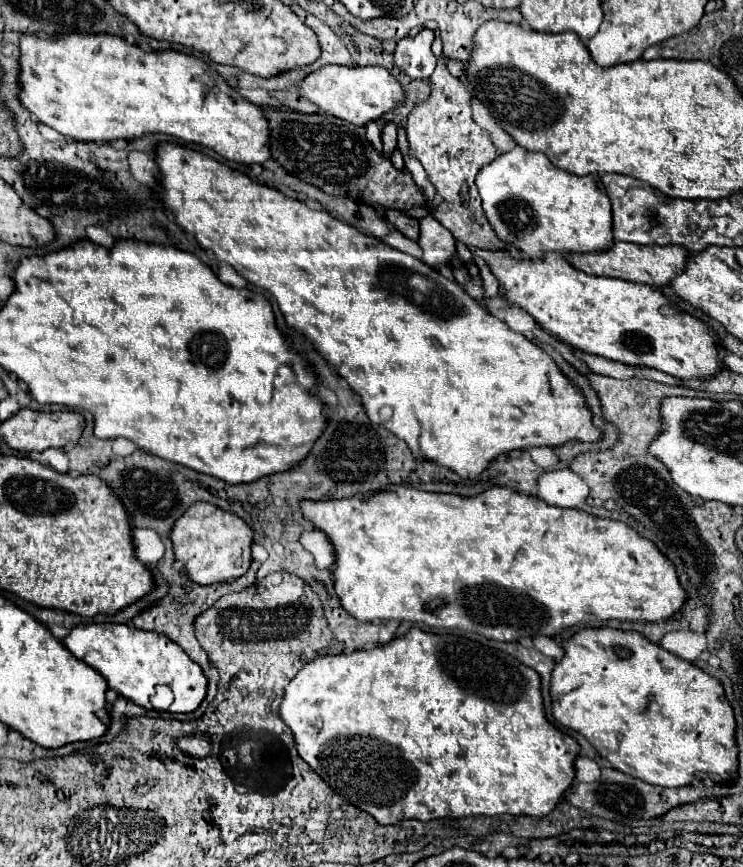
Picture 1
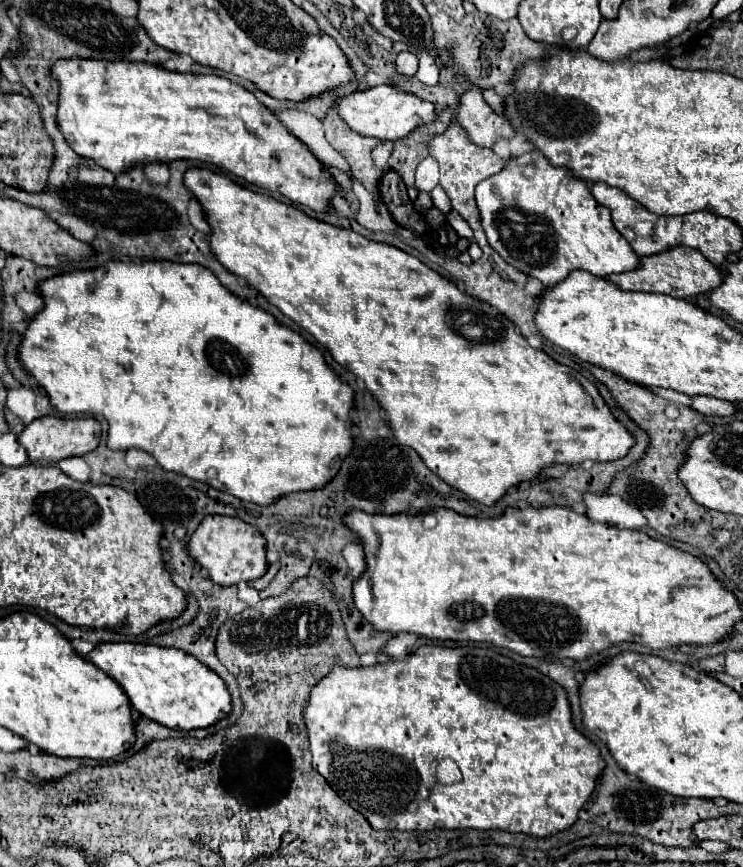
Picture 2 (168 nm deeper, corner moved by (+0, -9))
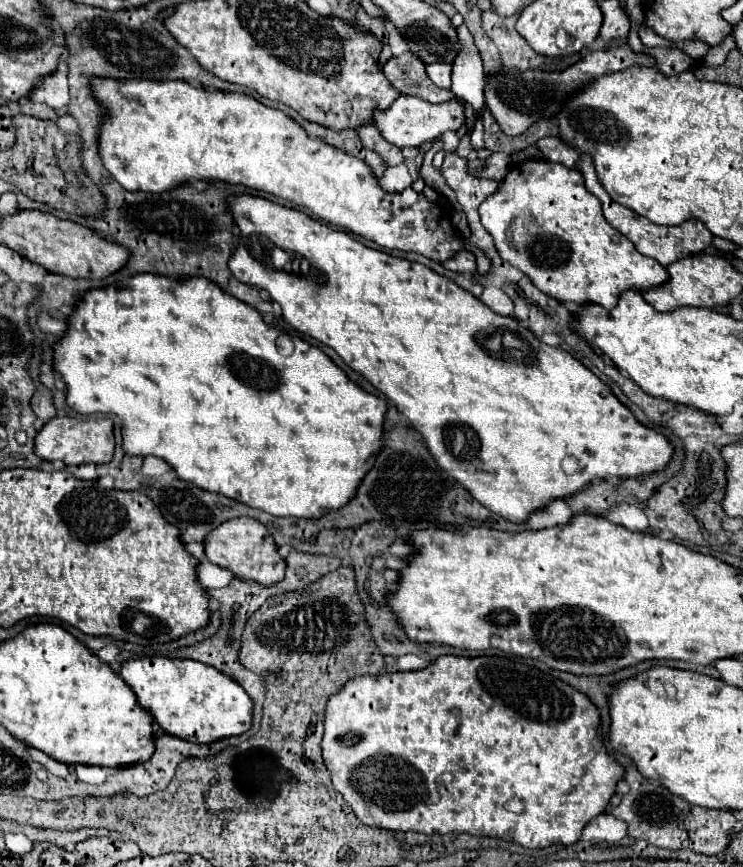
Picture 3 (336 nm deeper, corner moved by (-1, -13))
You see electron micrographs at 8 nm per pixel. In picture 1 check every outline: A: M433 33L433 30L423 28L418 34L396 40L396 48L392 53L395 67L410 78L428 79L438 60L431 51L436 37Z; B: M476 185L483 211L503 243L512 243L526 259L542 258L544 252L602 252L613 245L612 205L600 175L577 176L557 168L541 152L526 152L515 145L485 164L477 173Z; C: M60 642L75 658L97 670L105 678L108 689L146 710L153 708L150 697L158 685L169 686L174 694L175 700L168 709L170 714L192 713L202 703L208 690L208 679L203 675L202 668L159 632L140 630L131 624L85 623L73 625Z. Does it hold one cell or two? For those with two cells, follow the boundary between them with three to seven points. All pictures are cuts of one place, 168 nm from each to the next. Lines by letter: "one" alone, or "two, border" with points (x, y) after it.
A: one
B: one
C: one

